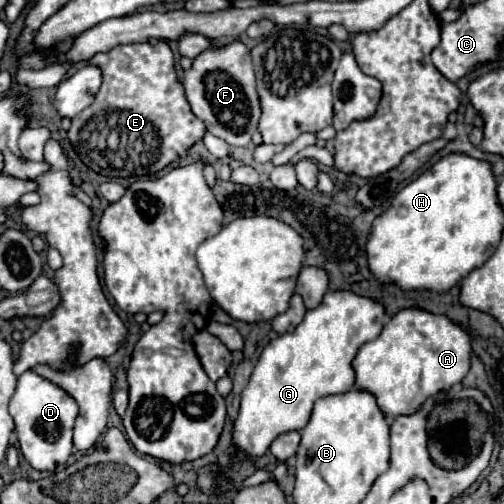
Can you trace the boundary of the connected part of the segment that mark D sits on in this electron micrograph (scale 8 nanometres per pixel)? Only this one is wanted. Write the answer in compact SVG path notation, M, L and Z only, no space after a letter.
M25 371L19 381L15 395L9 403L9 413L15 421L21 453L25 455L27 463L37 471L53 473L57 465L65 465L71 451L73 451L73 423L77 419L77 405L75 399L55 383L39 377L35 371Z

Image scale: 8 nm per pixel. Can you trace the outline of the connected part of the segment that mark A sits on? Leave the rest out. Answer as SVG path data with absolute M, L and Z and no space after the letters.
M405 309L383 327L375 341L365 343L355 355L355 387L371 393L383 415L395 419L399 415L417 413L427 397L461 383L469 371L469 363L469 335L459 325L449 321L445 315Z

